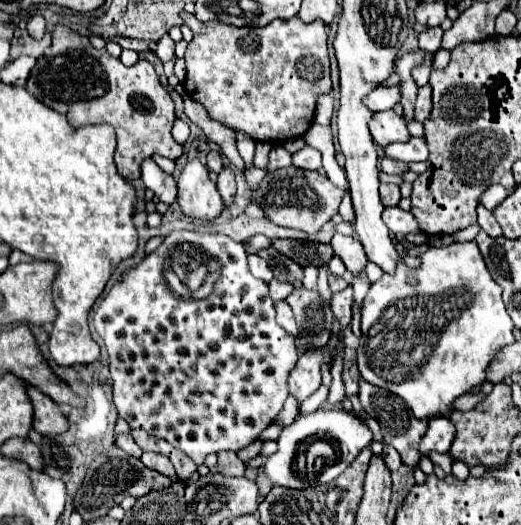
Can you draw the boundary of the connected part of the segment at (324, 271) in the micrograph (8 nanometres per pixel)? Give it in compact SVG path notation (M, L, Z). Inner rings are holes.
M322 265L322 267L318 269L318 293L322 295L322 299L324 299L326 303L330 303L330 297L332 297L332 293L328 291L328 275L330 275L328 265Z

